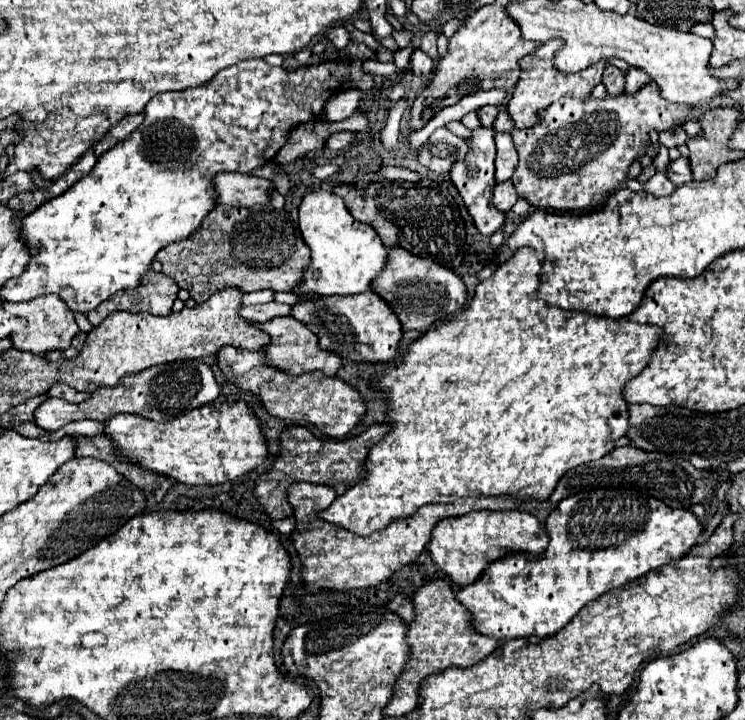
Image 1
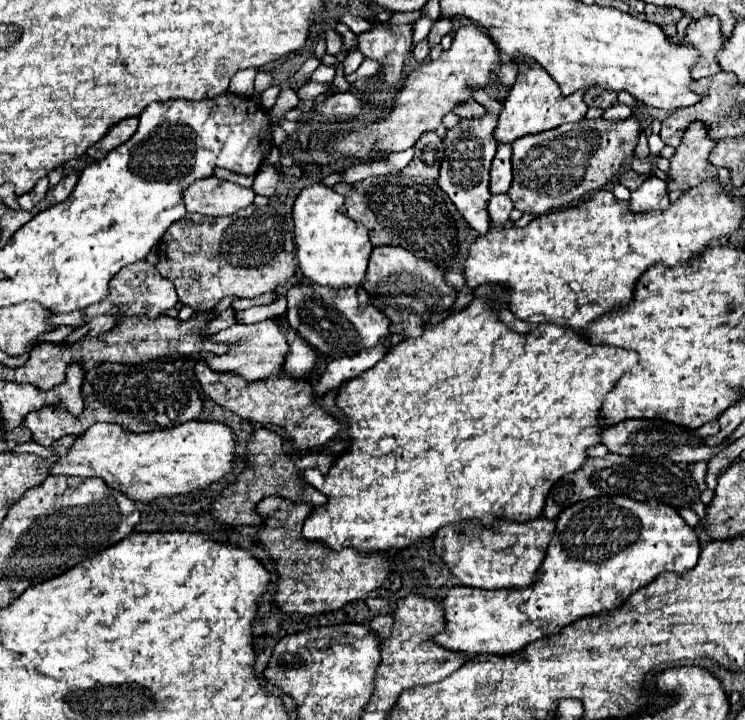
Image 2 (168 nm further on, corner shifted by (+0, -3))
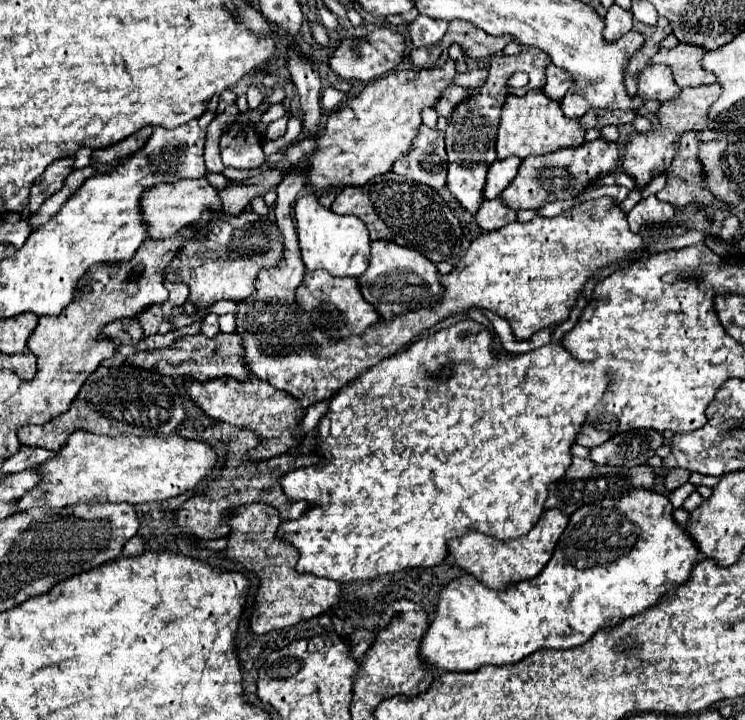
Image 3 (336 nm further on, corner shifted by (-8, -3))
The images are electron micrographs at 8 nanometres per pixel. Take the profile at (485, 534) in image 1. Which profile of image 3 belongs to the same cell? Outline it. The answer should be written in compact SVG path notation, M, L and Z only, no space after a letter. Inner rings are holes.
M546 509L542 513L540 521L536 523L536 527L518 539L500 541L500 539L488 537L488 535L482 535L478 531L470 531L470 535L452 539L448 543L448 551L454 557L458 567L462 567L470 575L478 577L478 581L482 581L486 587L502 591L508 585L536 577L544 569L544 565L552 557L558 537L566 529L566 523L568 523L568 517L562 515L558 509Z

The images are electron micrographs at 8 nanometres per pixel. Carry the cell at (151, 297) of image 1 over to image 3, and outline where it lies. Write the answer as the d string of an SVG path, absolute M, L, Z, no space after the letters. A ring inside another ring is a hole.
M164 279L164 287L168 289L170 297L168 297L166 304L166 312L172 312L174 307L182 307L188 299L188 287L182 283L170 283Z

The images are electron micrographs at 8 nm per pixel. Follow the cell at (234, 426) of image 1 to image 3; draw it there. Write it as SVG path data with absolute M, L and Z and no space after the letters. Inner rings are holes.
M74 431L66 445L58 451L58 455L38 469L42 471L42 483L28 491L20 503L18 511L26 511L32 507L66 507L82 501L112 501L112 503L148 503L148 501L162 501L176 495L182 495L190 489L196 489L214 469L218 455L212 445L206 441L184 439L180 435L170 437L106 437L96 435L90 431Z

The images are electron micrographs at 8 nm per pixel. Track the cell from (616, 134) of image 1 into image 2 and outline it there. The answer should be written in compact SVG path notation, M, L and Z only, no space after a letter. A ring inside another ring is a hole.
M630 117L626 121L606 119L582 119L578 123L566 123L538 135L526 135L512 143L512 167L514 179L510 185L510 199L522 213L542 215L546 211L562 209L570 201L582 199L606 183L620 165L628 163L640 135L640 121Z

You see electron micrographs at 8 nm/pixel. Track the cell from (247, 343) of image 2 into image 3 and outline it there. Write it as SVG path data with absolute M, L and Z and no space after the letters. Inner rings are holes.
M220 333L214 339L208 339L206 335L192 335L192 339L178 339L170 347L154 349L154 351L138 351L126 359L128 365L154 369L164 375L192 375L198 381L208 379L220 379L220 377L232 377L238 381L246 381L252 377L250 367L244 359L244 347L242 337L238 333Z

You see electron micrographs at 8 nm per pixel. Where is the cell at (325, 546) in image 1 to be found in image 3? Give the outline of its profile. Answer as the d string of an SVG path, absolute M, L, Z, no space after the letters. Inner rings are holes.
M252 503L244 507L236 507L230 519L230 537L226 547L226 557L238 561L248 571L258 573L260 577L260 589L256 593L256 605L252 611L250 627L254 633L268 633L274 629L290 627L306 619L318 617L326 613L328 609L336 607L342 597L342 583L334 583L332 579L322 579L312 573L298 573L296 571L296 547L282 537L278 539L278 527L280 527L280 515L278 509L266 505L266 503Z

